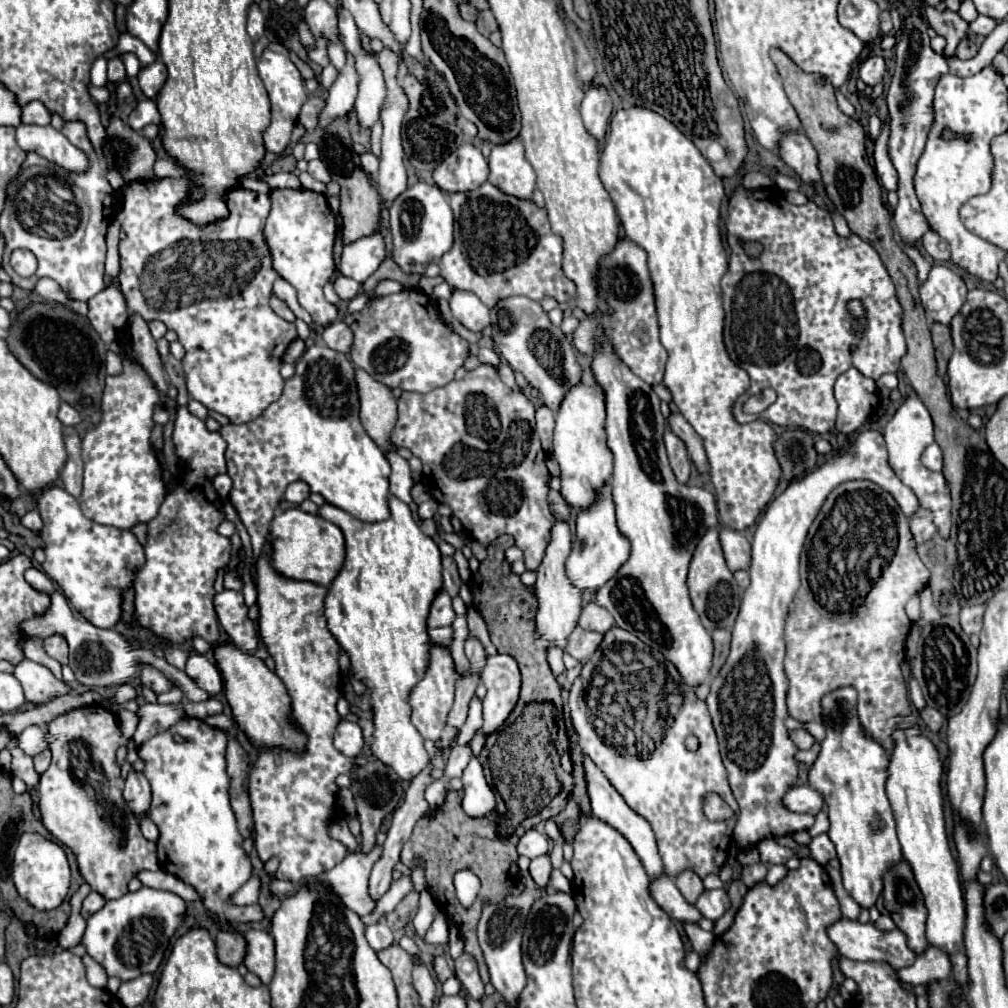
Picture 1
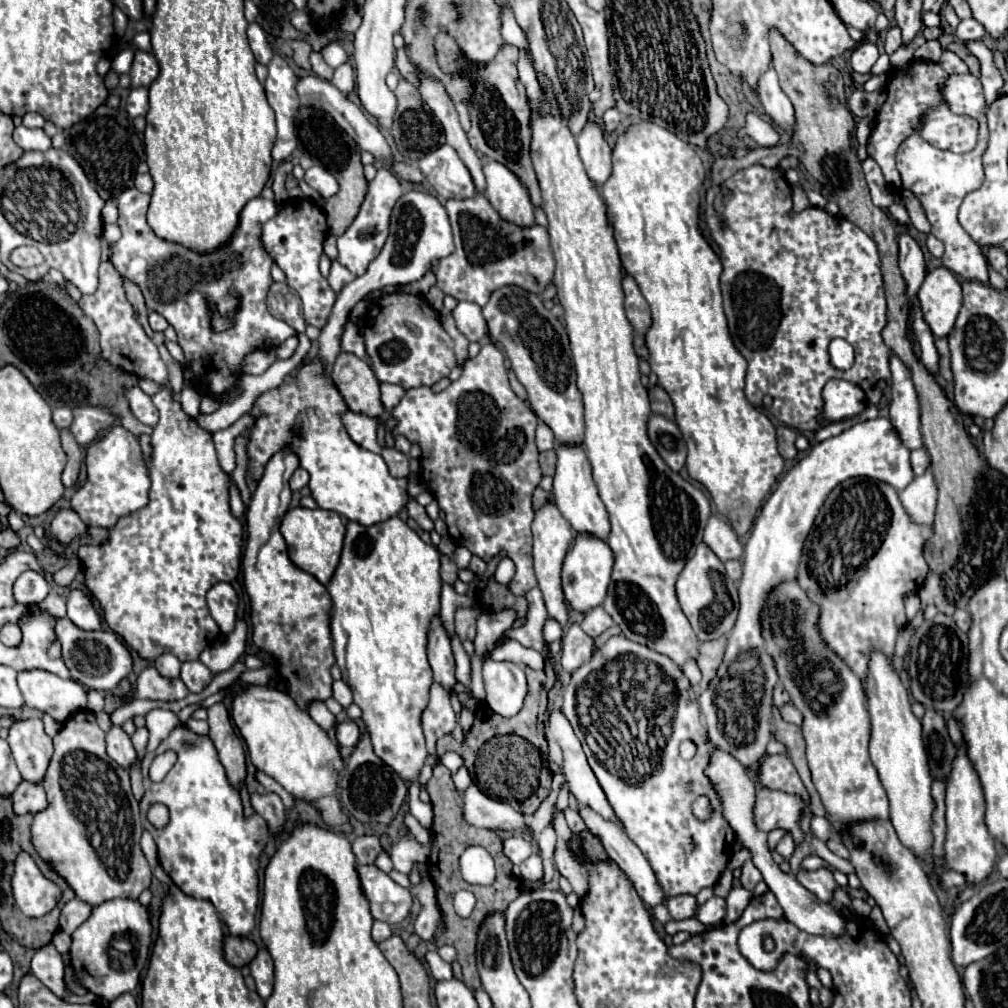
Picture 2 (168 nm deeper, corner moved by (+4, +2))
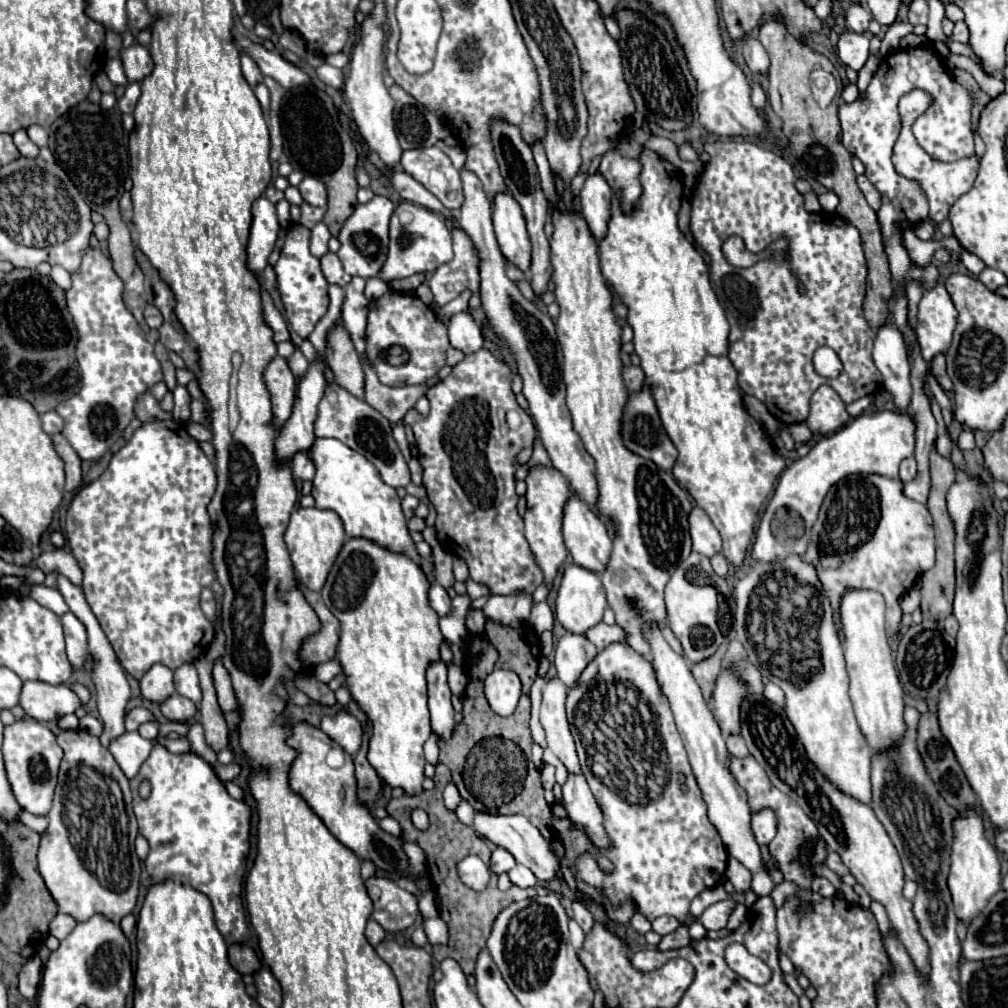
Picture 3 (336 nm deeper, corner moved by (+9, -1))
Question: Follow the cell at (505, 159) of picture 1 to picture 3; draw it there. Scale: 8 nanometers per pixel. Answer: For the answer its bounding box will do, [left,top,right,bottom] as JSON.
[492,193,530,273]

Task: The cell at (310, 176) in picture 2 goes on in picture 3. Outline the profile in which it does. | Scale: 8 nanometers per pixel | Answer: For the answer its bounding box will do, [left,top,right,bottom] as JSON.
[298,177,326,207]

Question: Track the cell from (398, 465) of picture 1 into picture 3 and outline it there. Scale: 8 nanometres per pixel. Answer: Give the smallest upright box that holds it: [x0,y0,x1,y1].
[314,383,410,489]

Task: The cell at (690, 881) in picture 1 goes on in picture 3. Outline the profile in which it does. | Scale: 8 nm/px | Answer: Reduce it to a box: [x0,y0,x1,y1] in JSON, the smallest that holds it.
[652,915,680,937]

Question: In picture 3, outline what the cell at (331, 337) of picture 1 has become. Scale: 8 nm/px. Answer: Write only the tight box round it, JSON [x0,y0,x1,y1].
[364,365,430,423]

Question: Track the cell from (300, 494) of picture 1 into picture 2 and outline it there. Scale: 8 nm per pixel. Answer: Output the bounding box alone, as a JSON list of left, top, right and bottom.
[289,468,309,490]

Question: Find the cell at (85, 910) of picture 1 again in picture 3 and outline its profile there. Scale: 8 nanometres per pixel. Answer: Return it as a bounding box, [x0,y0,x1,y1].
[48,913,76,941]

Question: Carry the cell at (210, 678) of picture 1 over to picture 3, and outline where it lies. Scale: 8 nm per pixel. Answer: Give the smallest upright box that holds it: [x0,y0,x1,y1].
[174,663,202,703]

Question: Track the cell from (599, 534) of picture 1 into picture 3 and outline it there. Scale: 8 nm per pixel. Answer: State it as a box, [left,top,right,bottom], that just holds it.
[556,565,606,635]

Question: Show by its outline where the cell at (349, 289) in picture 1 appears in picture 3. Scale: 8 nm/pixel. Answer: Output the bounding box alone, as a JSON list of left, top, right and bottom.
[320,251,350,287]

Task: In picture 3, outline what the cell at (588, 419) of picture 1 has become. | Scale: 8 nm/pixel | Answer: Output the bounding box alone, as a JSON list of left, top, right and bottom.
[564,495,612,573]

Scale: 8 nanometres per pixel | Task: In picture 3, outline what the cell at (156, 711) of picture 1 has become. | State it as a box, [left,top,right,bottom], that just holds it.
[108,733,154,779]

